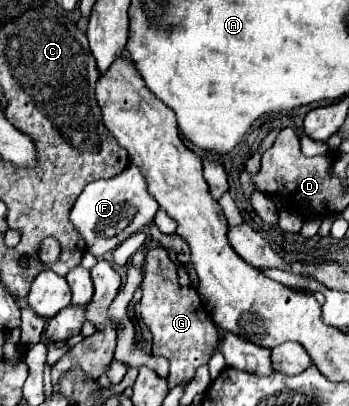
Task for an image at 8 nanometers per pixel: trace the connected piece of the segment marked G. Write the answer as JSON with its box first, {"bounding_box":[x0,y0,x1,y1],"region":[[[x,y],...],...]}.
{"bounding_box":[138,247,218,389],"region":[[[164,247],[148,251],[148,257],[144,261],[142,301],[138,307],[142,321],[154,335],[152,355],[160,355],[170,361],[170,371],[166,377],[168,389],[176,387],[176,383],[190,383],[196,369],[210,361],[218,343],[218,331],[198,291],[194,287],[180,287],[176,265],[170,261],[168,251]]]}

